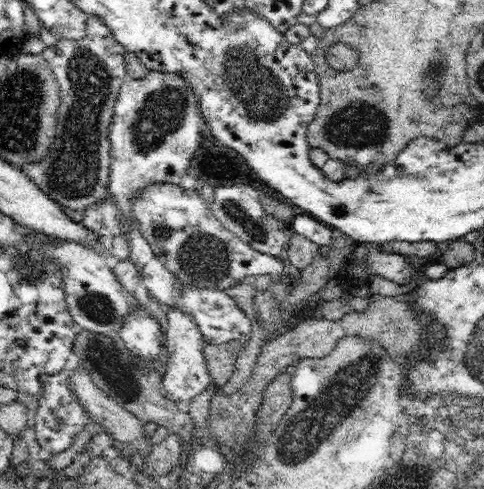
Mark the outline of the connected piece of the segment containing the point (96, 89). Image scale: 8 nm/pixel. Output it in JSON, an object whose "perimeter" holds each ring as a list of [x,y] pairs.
{"perimeter":[[[88,16],[85,36],[81,40],[58,38],[55,46],[47,47],[42,52],[60,84],[61,104],[56,114],[55,142],[53,142],[52,150],[47,158],[43,158],[39,162],[29,162],[20,169],[51,200],[58,202],[62,207],[68,206],[73,210],[82,211],[109,194],[107,184],[109,184],[109,162],[111,162],[112,152],[108,137],[109,122],[113,118],[121,82],[127,78],[126,51],[125,47],[113,37],[113,31],[109,29],[109,25],[105,25],[105,22],[97,16]]]}

